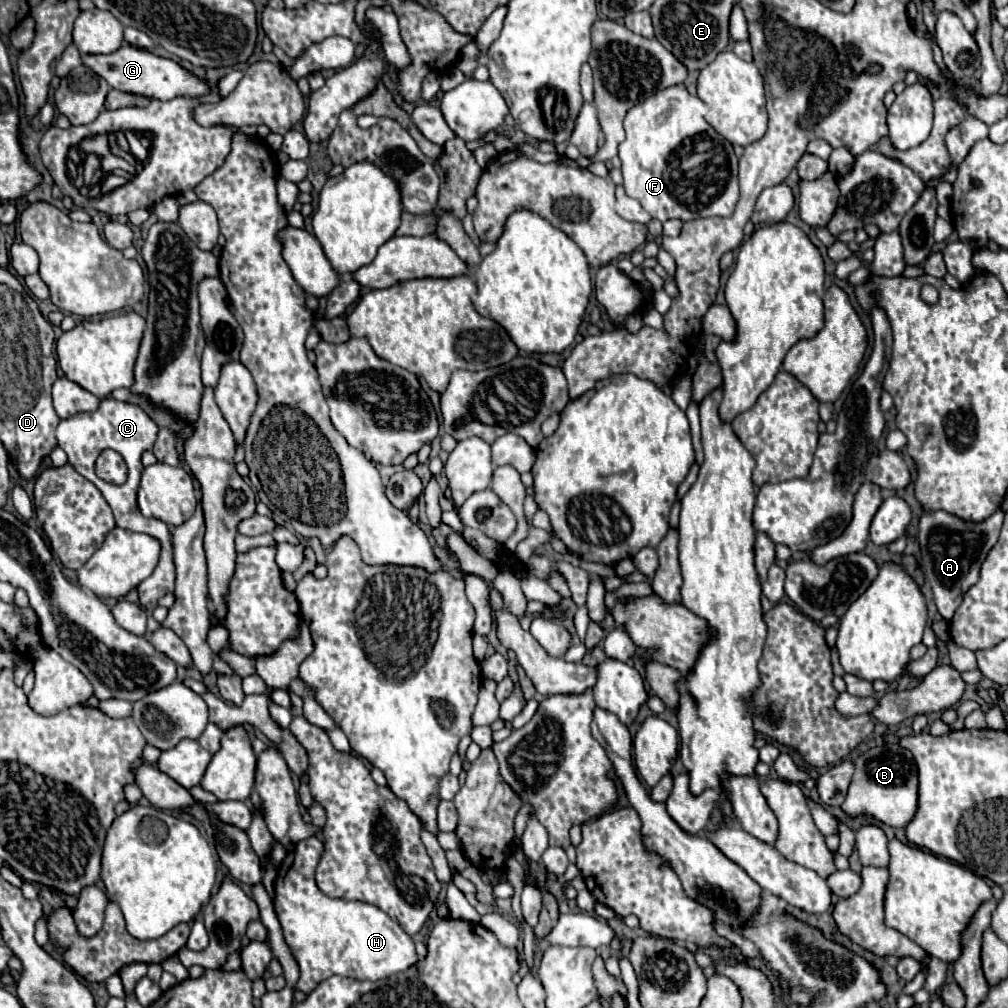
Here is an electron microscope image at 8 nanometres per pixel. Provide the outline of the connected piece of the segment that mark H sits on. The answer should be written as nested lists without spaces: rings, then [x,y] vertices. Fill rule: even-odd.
[[[306,838],[294,846],[278,868],[274,884],[274,910],[284,930],[284,940],[300,966],[298,990],[310,994],[322,980],[340,974],[354,980],[382,980],[406,972],[418,962],[414,940],[388,914],[366,902],[346,902],[324,896],[314,882],[314,870],[322,852],[318,838]]]

